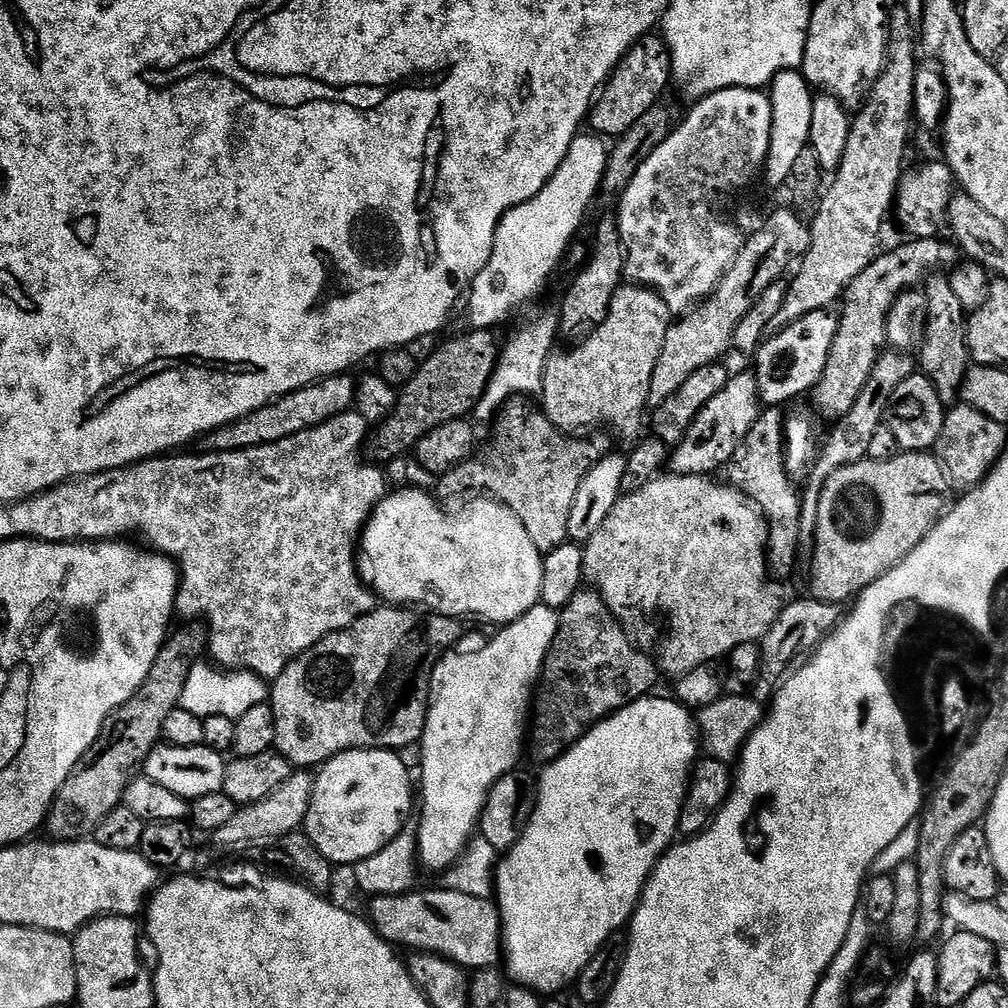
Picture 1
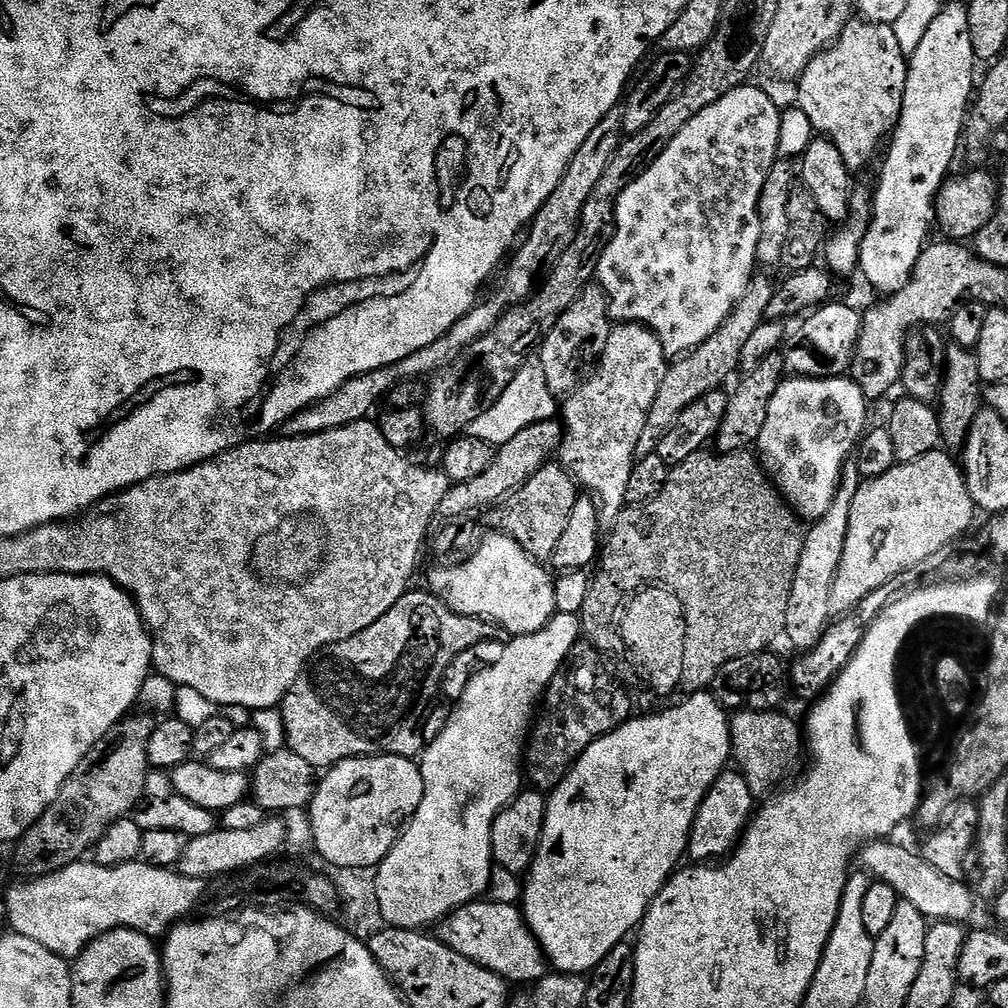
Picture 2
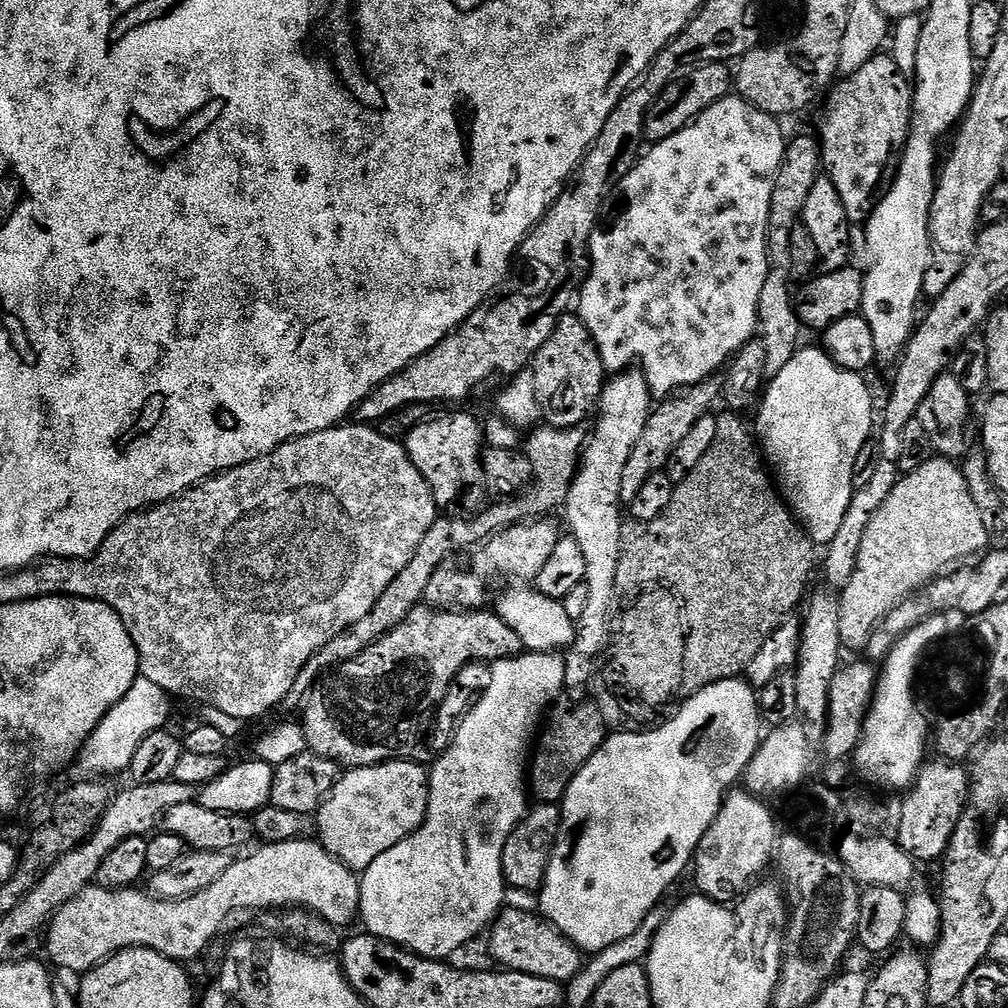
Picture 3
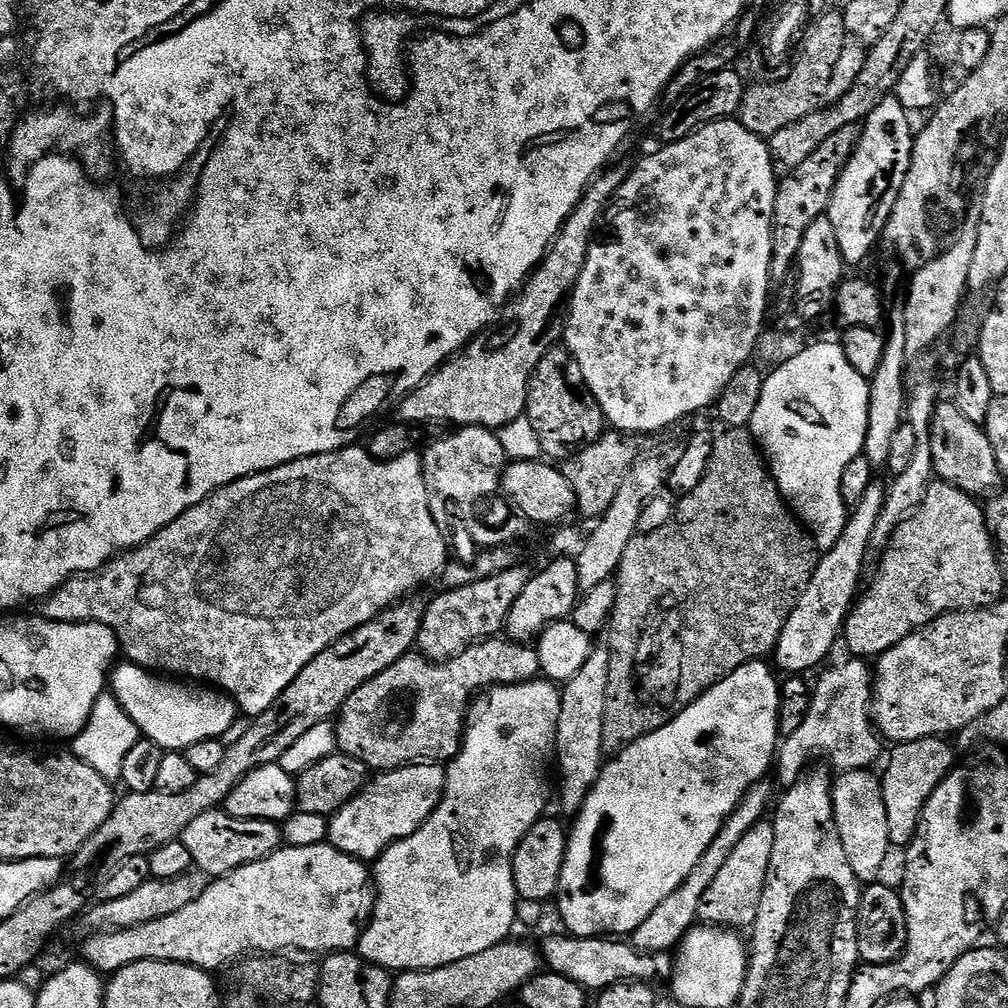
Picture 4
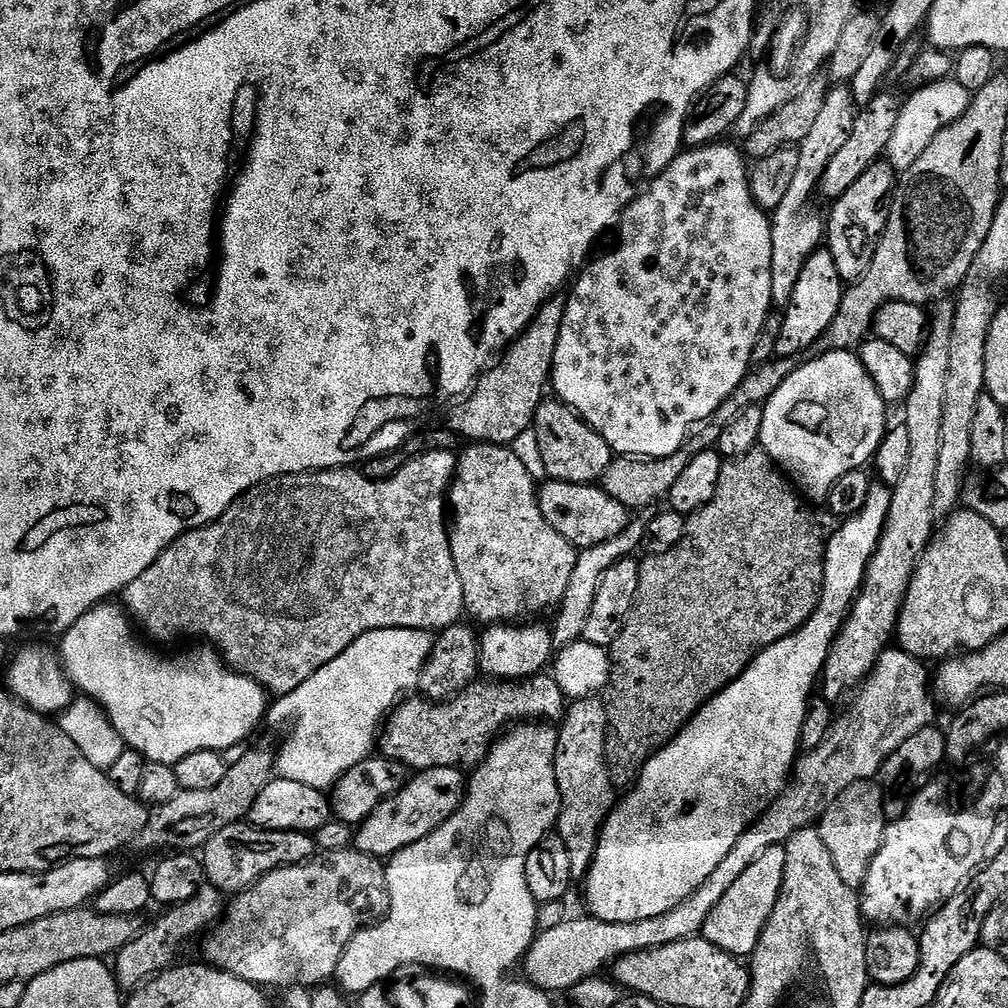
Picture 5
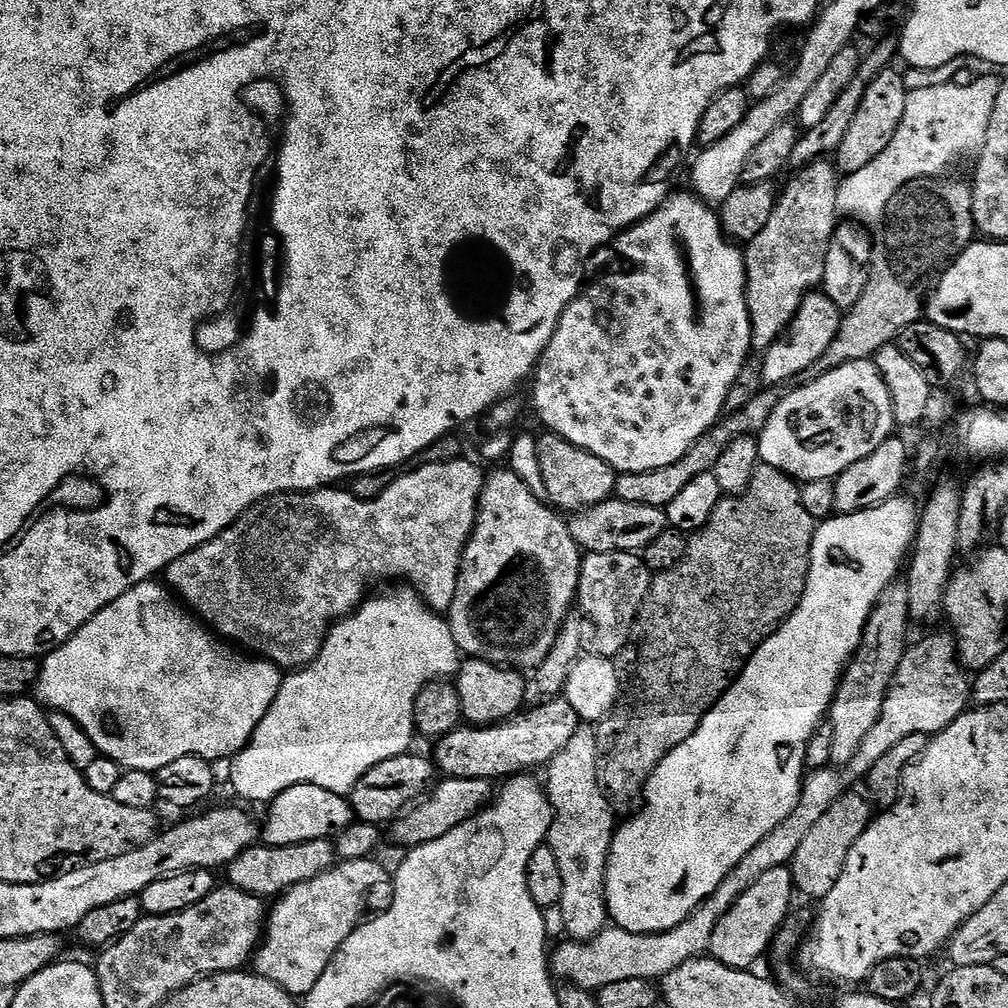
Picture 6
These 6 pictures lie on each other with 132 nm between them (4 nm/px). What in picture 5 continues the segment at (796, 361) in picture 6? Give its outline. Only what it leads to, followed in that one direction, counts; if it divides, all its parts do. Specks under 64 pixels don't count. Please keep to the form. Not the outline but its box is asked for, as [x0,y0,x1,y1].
[775,250,842,358]

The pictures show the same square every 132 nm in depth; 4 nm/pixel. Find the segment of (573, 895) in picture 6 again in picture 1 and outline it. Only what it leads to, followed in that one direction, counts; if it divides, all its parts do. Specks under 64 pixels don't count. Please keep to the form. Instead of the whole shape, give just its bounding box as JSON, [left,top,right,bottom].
[542,286,670,441]

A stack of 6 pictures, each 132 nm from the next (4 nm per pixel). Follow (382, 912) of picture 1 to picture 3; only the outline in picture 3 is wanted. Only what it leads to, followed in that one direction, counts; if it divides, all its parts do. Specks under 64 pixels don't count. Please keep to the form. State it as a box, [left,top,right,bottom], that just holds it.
[487,907,586,986]

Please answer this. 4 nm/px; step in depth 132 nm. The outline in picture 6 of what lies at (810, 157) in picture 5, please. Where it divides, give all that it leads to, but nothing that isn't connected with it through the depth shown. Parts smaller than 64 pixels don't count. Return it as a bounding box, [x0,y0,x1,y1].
[746,160,840,350]

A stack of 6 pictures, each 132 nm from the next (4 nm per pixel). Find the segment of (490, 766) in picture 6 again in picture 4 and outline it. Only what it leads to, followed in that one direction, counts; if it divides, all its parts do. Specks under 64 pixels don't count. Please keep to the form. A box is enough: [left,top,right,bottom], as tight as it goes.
[334,638,540,770]

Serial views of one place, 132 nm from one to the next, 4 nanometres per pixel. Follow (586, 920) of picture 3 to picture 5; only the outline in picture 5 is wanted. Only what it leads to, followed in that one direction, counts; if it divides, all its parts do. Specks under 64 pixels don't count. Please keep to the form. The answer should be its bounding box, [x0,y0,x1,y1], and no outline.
[588,487,890,922]

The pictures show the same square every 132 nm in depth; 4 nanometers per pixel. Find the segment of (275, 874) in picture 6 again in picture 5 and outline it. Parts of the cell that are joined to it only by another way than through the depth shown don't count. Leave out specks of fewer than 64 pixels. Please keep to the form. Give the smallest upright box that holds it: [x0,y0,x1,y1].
[202,822,317,894]

